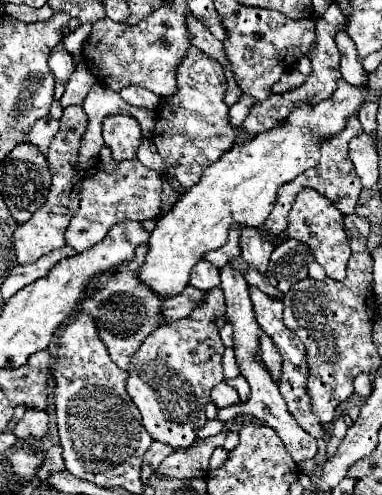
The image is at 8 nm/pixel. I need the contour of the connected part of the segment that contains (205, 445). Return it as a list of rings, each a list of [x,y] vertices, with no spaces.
[[[236,416],[224,424],[224,430],[212,438],[198,438],[192,448],[178,448],[174,450],[162,464],[156,468],[162,476],[174,476],[174,478],[204,478],[208,472],[208,460],[212,452],[222,446],[228,432],[236,426],[244,424],[244,416]]]

